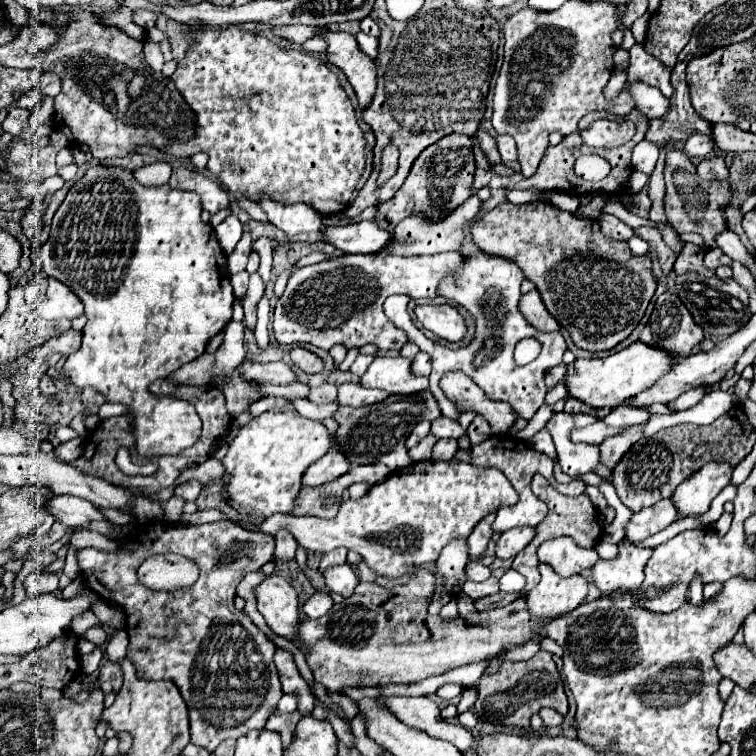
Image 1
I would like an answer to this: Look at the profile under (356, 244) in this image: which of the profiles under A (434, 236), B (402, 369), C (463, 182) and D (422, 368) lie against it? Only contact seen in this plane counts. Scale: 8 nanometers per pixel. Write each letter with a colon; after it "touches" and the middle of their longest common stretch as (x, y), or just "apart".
A: touches (388, 247)
B: apart
C: touches (382, 227)
D: apart

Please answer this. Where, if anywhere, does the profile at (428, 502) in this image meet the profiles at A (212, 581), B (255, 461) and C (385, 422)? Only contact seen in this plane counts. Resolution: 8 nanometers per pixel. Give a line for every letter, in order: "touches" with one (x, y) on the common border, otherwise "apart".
A: touches (266, 533)
B: touches (274, 514)
C: touches (402, 468)

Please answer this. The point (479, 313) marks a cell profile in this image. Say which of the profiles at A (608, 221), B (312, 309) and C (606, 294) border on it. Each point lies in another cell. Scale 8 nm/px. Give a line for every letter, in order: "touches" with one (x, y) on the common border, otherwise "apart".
A: apart
B: touches (388, 317)
C: touches (507, 258)

